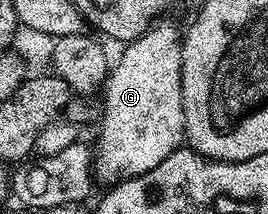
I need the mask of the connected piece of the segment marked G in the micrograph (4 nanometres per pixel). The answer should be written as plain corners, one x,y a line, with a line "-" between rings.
158,22
153,27
148,28
139,38
128,41
124,45
125,48
121,52
121,57
115,60
111,71
103,85
103,93
105,92
105,113
100,113
99,124
101,120
101,133
97,136
97,144
95,143
95,151
92,153
93,170
98,181
101,180
105,186
112,186
121,180
130,180
139,174
147,174
147,170
155,170
155,166
159,166
159,162
163,162
163,158
167,158
176,148
182,147
186,143
185,138
185,119
183,118
183,86
181,85
181,41
182,33
177,32
177,28
173,24
164,24

